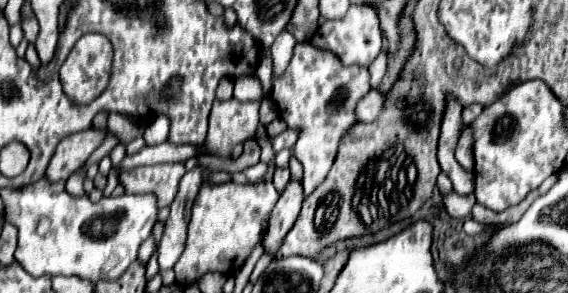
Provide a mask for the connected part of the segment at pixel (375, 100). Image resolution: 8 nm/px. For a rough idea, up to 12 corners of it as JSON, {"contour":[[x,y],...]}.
{"contour":[[370,90],[356,104],[358,122],[374,122],[384,106],[384,94]]}

